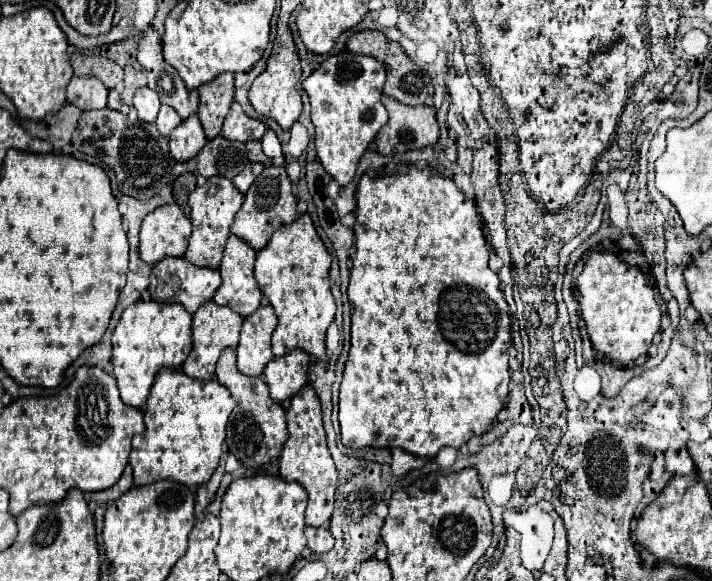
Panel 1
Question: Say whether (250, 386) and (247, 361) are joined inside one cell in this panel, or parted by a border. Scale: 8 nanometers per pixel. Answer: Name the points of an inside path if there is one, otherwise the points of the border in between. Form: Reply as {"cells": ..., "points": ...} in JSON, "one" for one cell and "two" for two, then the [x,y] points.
{"cells":"two","points":[[235,348],[238,369],[244,375],[248,375],[248,377],[263,376]]}

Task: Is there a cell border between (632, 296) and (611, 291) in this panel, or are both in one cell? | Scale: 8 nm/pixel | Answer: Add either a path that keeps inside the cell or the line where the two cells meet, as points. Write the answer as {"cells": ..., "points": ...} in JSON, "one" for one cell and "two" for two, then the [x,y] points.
{"cells":"one","points":[[621,291]]}

